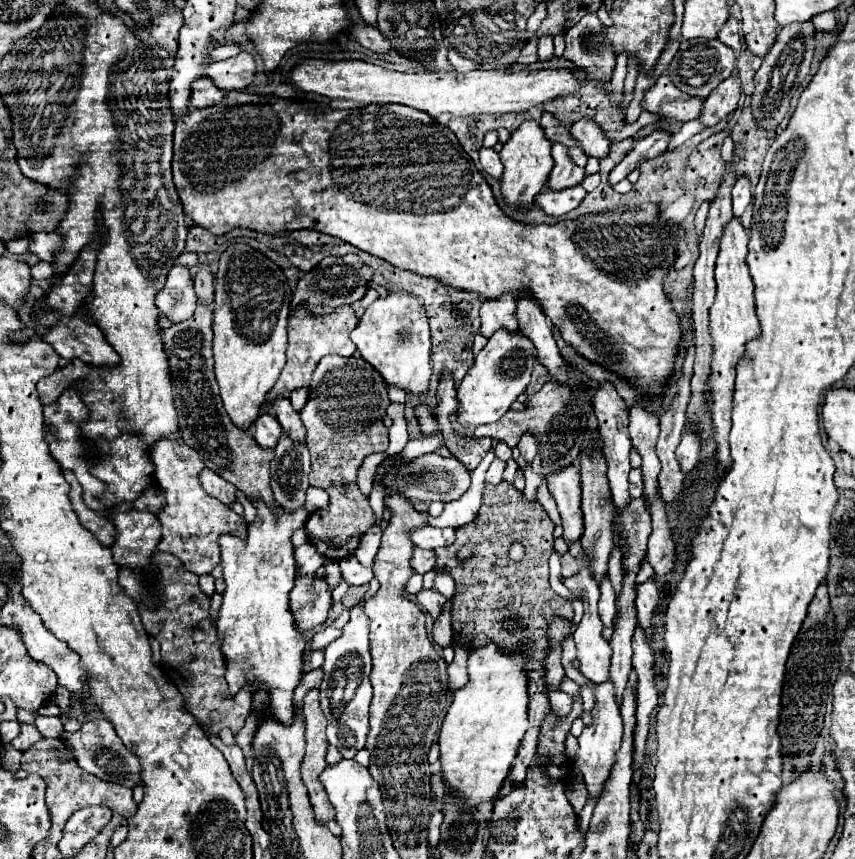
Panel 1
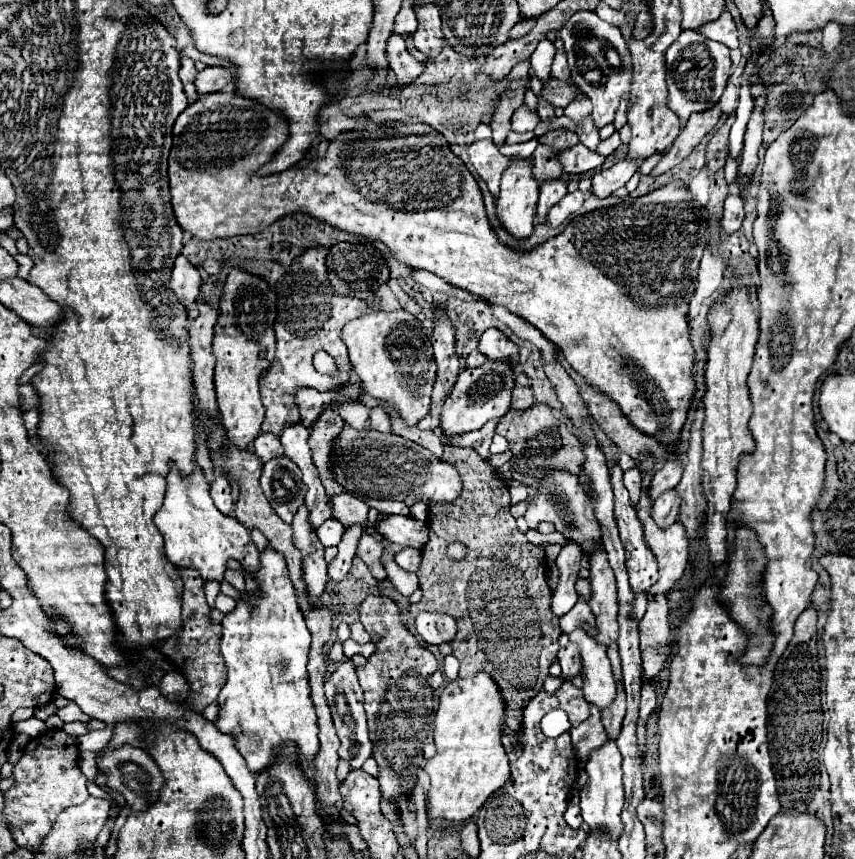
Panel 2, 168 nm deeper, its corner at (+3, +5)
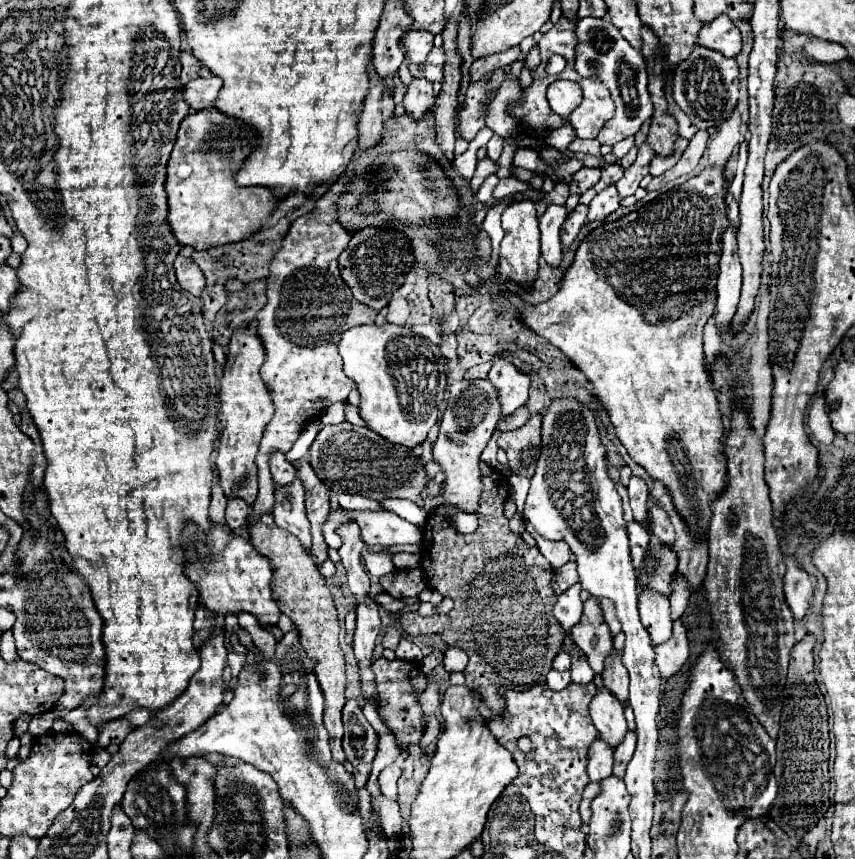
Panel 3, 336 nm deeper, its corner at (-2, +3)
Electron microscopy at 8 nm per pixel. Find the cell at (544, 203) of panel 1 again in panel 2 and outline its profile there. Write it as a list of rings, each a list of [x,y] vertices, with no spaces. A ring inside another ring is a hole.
[[[575,191],[575,193],[567,193],[555,207],[551,207],[549,211],[549,217],[547,217],[547,223],[551,227],[559,227],[561,223],[565,223],[585,201],[585,195],[581,191]]]

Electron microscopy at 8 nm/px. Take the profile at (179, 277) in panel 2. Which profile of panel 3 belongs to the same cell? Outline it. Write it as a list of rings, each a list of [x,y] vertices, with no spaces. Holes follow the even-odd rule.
[[[178,255],[176,257],[174,269],[176,269],[176,277],[178,277],[180,287],[186,289],[188,293],[200,297],[202,291],[204,291],[204,287],[206,287],[202,269],[190,257],[184,257],[184,255]]]

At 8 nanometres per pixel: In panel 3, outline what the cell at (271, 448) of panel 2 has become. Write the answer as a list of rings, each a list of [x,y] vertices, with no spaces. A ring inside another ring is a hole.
[[[280,451],[272,453],[272,457],[270,457],[270,471],[272,471],[272,477],[274,477],[276,485],[286,485],[288,481],[294,481],[294,477],[296,477],[294,465]]]

